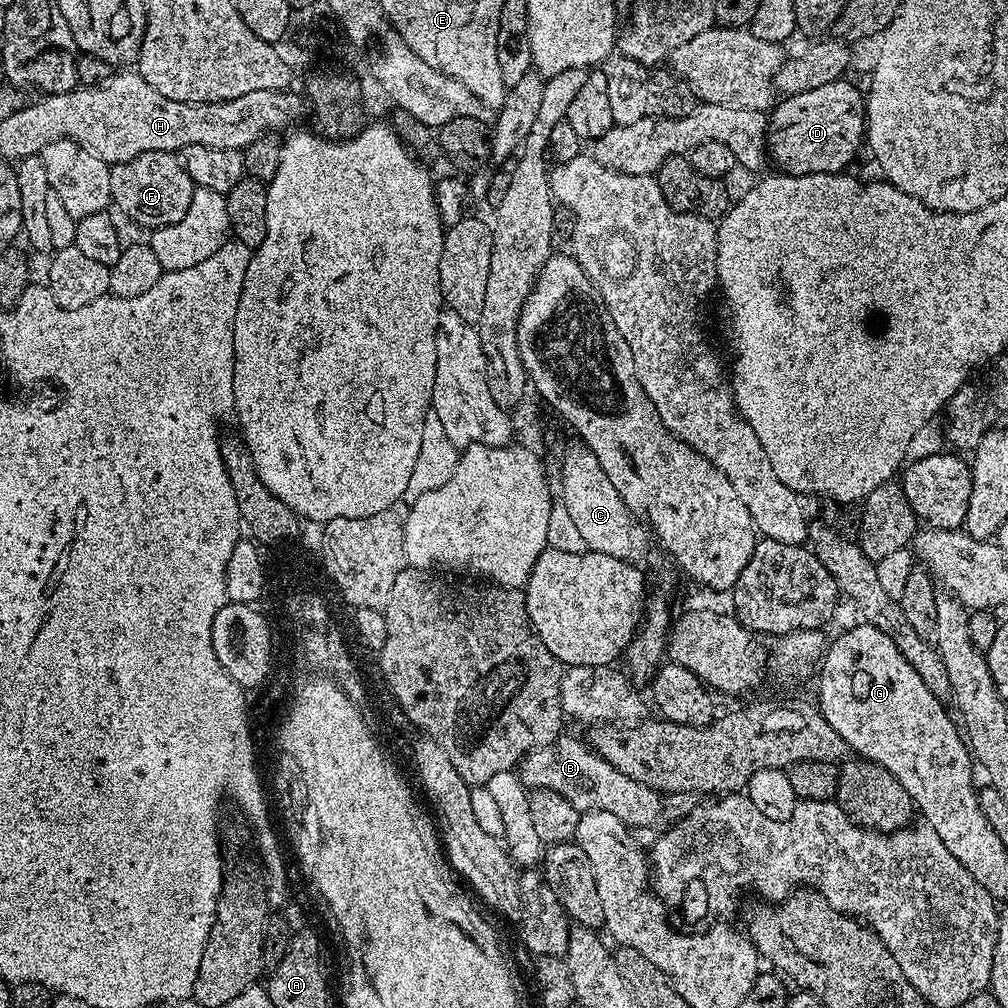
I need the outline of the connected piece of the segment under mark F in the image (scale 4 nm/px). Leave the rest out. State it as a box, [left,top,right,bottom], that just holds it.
[110,152,197,230]

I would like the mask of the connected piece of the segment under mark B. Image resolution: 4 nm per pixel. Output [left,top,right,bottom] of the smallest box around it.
[518,738,661,829]

